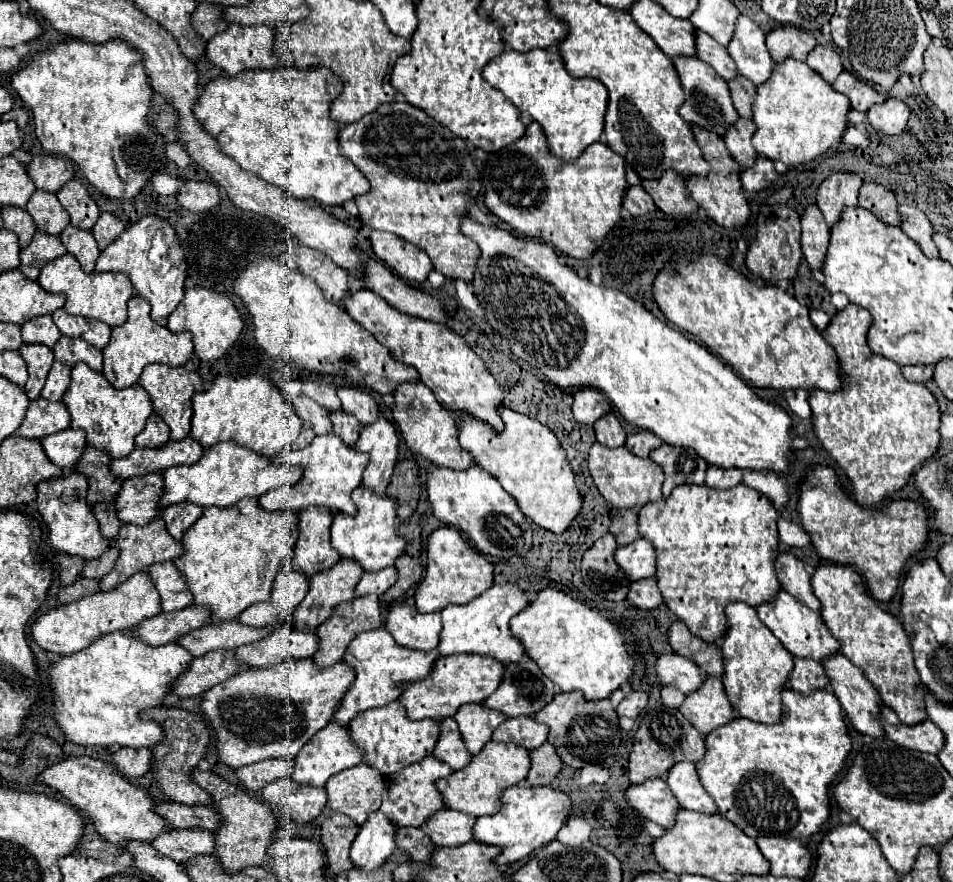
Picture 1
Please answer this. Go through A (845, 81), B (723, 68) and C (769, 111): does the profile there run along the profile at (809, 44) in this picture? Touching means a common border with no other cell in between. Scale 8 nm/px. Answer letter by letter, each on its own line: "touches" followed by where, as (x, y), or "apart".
A: apart
B: apart
C: touches (791, 58)

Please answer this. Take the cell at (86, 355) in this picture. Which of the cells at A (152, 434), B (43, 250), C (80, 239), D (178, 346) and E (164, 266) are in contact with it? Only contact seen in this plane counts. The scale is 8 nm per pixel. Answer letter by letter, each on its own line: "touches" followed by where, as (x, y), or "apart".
A: apart
B: apart
C: apart
D: touches (102, 360)
E: apart

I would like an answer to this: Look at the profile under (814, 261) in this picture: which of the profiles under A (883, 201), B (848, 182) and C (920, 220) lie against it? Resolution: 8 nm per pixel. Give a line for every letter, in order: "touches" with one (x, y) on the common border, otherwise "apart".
A: apart
B: touches (822, 215)
C: apart

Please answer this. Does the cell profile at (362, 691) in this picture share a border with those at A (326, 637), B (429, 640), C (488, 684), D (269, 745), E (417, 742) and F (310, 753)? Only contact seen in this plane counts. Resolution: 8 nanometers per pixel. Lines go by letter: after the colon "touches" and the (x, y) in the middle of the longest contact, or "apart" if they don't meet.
A: touches (356, 636)
B: touches (402, 644)
C: touches (419, 680)
D: touches (349, 686)
E: touches (372, 708)
F: touches (340, 722)

